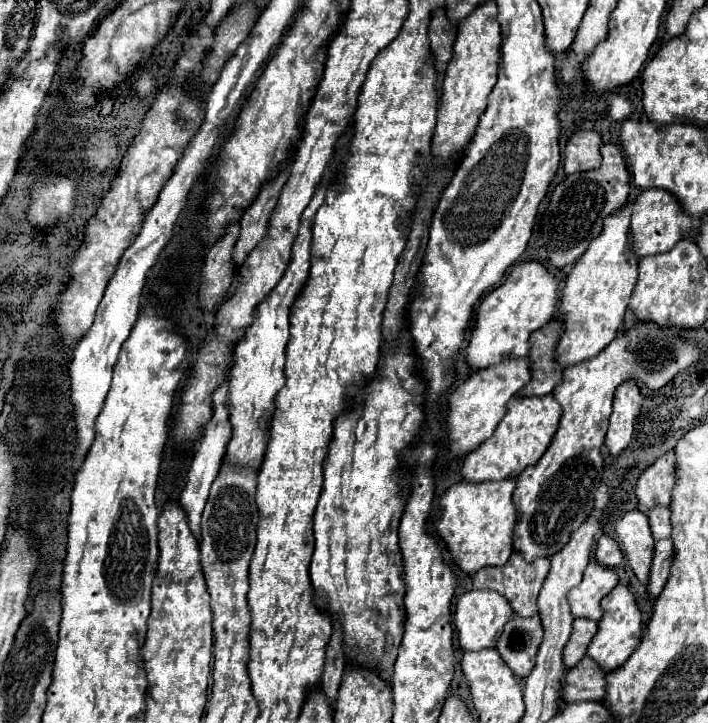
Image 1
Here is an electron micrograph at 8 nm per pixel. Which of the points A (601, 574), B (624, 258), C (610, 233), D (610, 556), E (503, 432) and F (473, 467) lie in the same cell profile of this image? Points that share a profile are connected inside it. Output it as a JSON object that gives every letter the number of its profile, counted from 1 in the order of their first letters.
{"A":1,"B":2,"C":2,"D":3,"E":4,"F":4}

